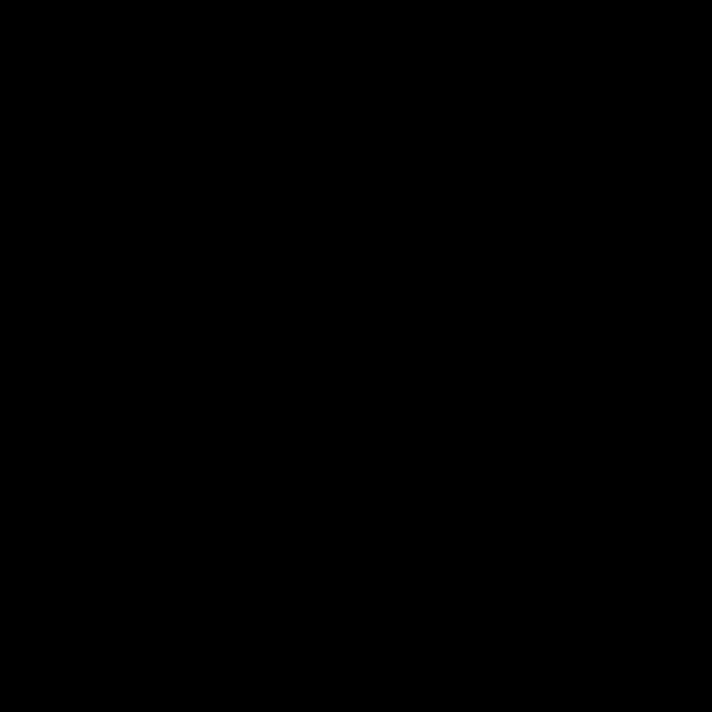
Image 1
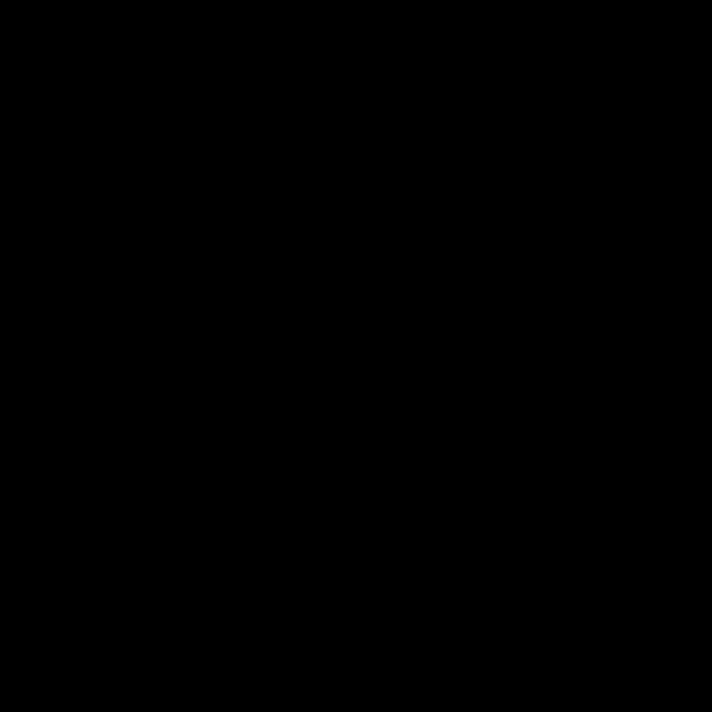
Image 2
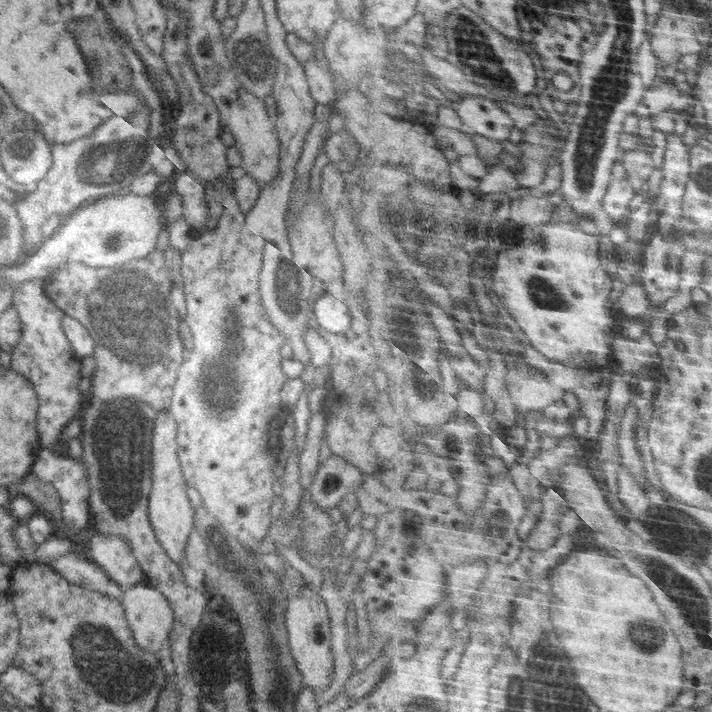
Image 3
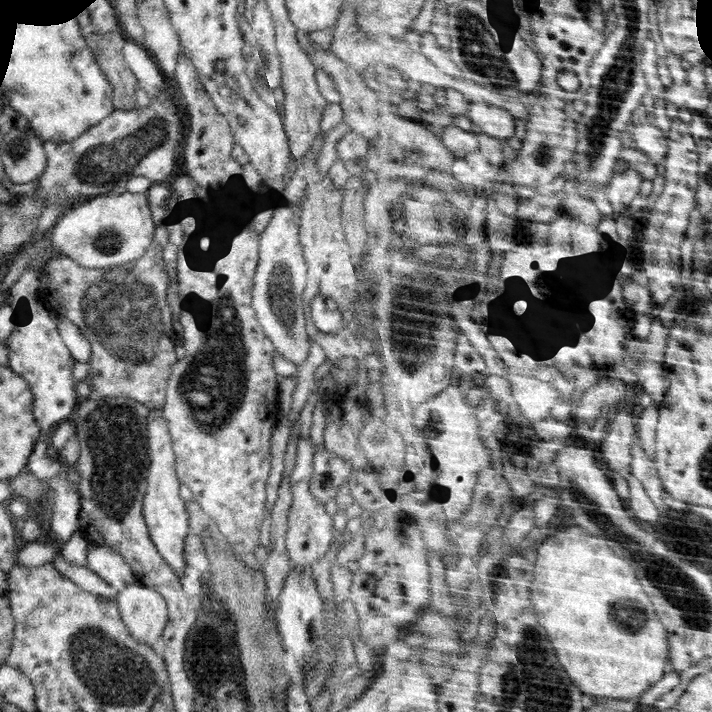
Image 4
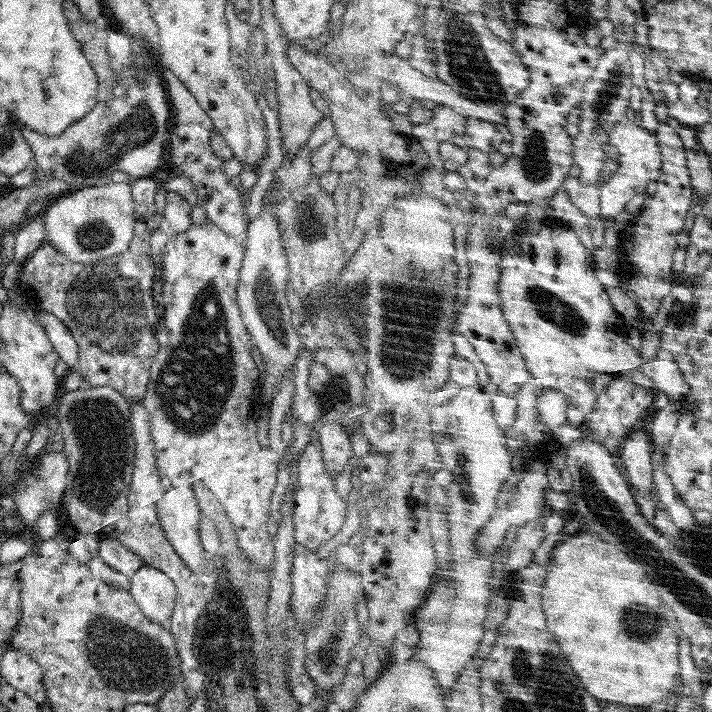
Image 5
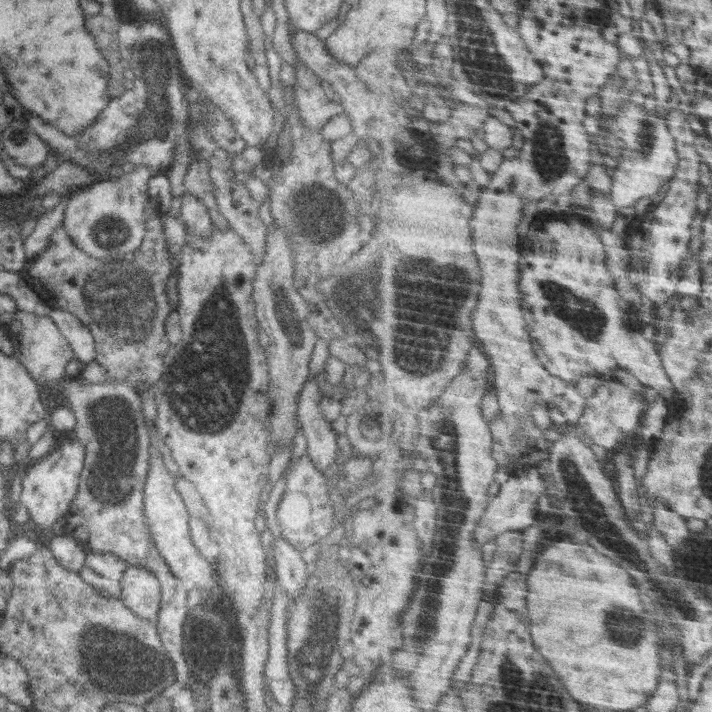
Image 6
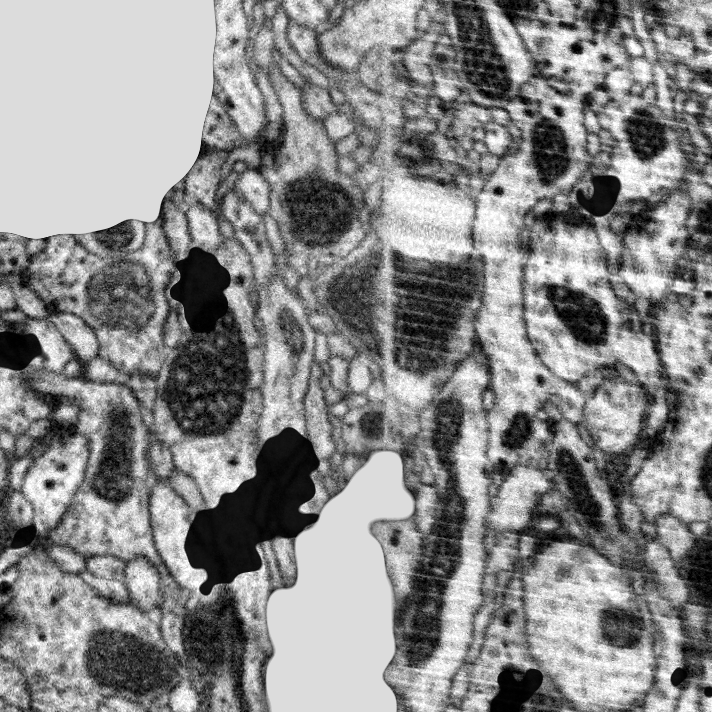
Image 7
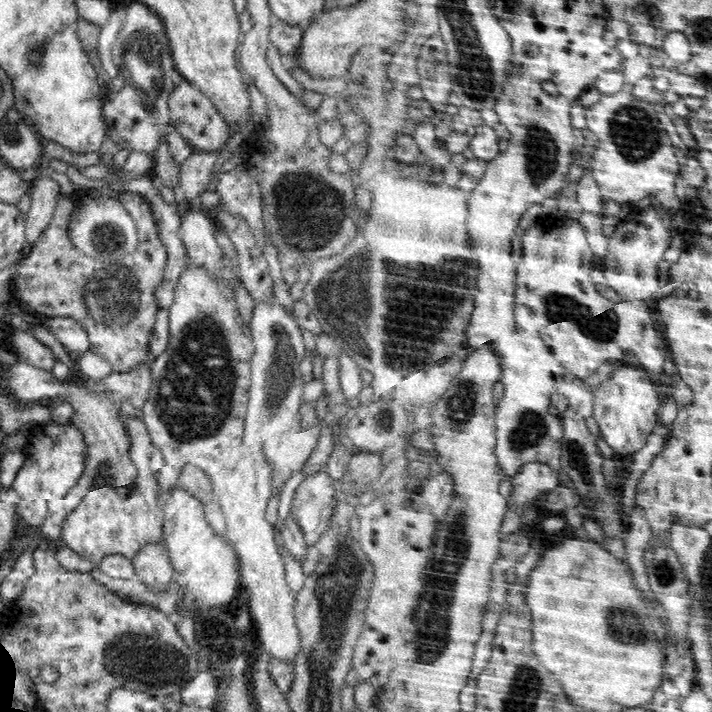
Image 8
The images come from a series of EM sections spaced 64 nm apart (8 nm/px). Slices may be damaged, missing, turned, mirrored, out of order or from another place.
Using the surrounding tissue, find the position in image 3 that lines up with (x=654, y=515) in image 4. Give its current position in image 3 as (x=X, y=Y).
(x=648, y=516)

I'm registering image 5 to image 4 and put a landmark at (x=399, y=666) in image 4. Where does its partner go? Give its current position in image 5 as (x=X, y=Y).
(x=408, y=652)

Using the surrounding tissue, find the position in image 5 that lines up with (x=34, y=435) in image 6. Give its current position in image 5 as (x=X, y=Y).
(x=21, y=439)

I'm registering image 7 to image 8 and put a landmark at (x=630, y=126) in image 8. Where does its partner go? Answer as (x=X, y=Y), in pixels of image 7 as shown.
(x=640, y=123)

